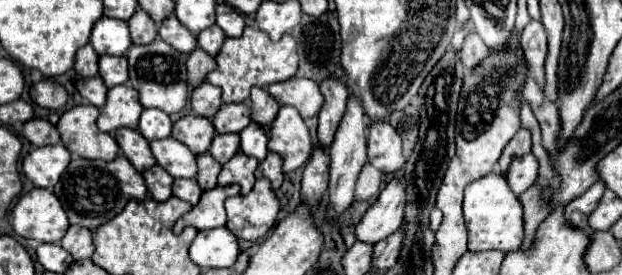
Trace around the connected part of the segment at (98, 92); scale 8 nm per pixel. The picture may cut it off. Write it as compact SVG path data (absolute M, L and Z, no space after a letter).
M87 77L87 79L79 79L77 81L77 91L81 93L81 97L95 105L95 107L103 107L105 105L105 93L107 93L107 87L103 83L101 77Z

